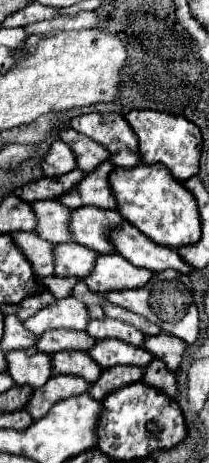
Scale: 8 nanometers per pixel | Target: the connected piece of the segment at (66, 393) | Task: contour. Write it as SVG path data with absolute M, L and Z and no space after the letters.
M55 374L45 386L41 388L35 388L29 404L27 404L27 412L39 420L43 418L53 404L65 400L65 398L71 398L71 396L79 396L79 394L85 394L89 390L89 382L83 380L83 378L75 378L75 376L61 376L61 374Z

